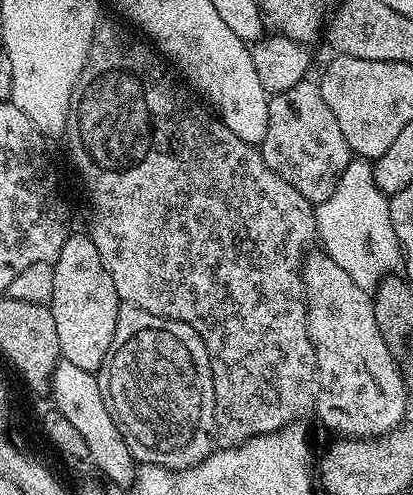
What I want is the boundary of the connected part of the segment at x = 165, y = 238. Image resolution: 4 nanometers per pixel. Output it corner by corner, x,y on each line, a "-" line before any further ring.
98,26
93,35
89,59
69,98
69,113
63,135
64,138
69,138
69,155
81,173
81,179
89,190
89,199
93,202
91,238
107,273
111,275
115,293
121,303
130,303
139,309
147,309
147,313
174,319
199,333
207,349
215,389
216,438
225,445
245,443
251,437
275,433
296,424
308,411
310,414
314,410
317,401
315,349
307,333
305,286
301,280
301,267
310,250
309,242
318,238
317,213
314,204
309,203
307,197
299,193
299,189
291,189
291,185
287,185
283,177
267,169
260,150
254,144
235,137
235,133
231,133
231,129
227,129
221,118
200,98
194,97
188,90
185,92
181,88
182,80
174,74
170,64
144,38
136,39
132,35
134,32
129,31
124,31
121,27

